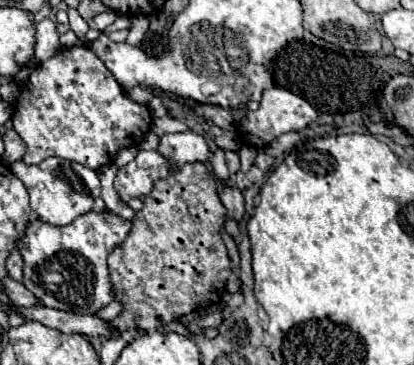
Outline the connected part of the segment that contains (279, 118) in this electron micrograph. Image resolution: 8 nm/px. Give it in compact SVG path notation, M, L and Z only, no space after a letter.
M275 86L275 88L269 88L263 92L263 100L261 100L259 110L247 112L247 116L239 122L239 128L245 134L247 144L263 146L263 144L271 142L275 136L281 136L285 132L299 132L299 130L311 126L315 120L317 120L317 112L307 100L303 100L301 96L297 96L285 88Z

